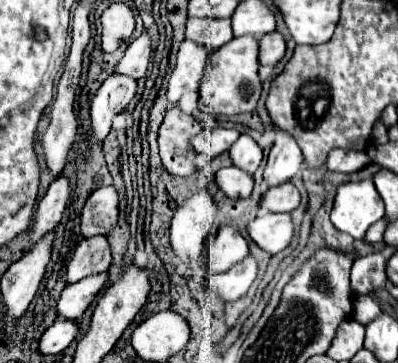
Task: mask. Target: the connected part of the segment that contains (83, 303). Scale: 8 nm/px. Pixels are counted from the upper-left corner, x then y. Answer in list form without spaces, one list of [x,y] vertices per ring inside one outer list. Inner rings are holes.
[[[108,271],[96,273],[94,277],[86,277],[74,285],[68,285],[62,291],[62,297],[56,305],[58,313],[64,315],[66,319],[80,319],[82,313],[88,309],[88,305],[98,295],[98,291],[106,285],[106,281],[108,281]]]

